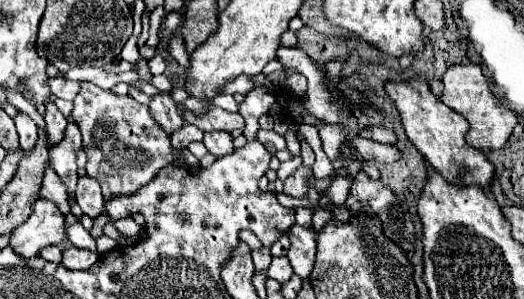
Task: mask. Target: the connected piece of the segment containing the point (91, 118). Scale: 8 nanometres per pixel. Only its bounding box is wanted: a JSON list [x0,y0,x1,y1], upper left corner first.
[73,87,177,201]

